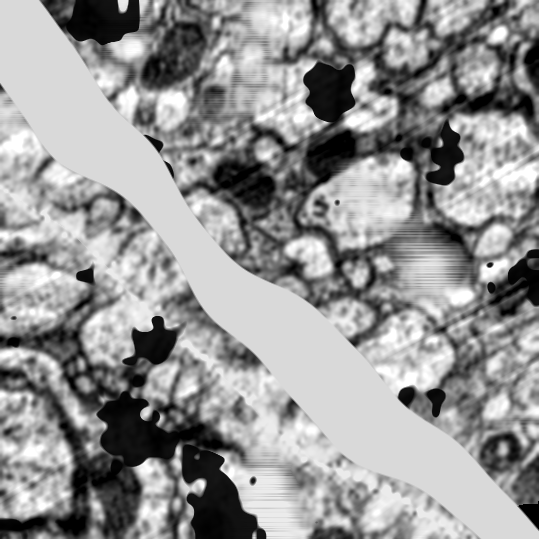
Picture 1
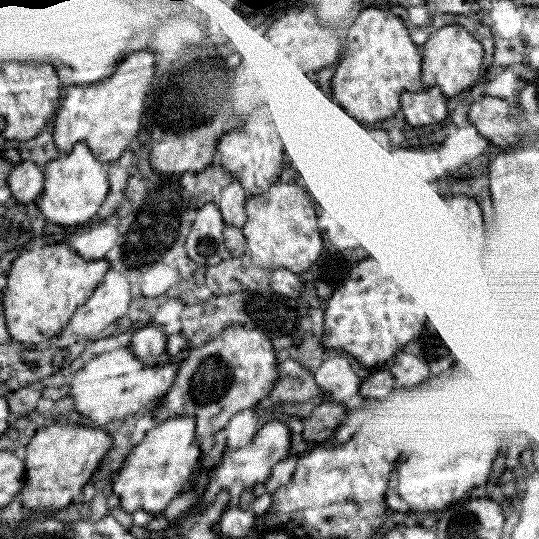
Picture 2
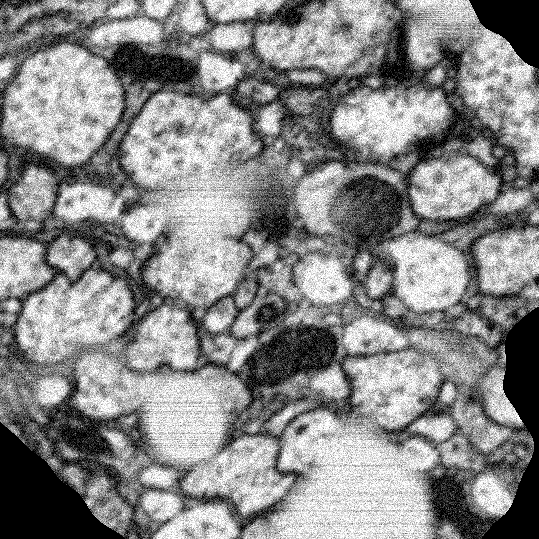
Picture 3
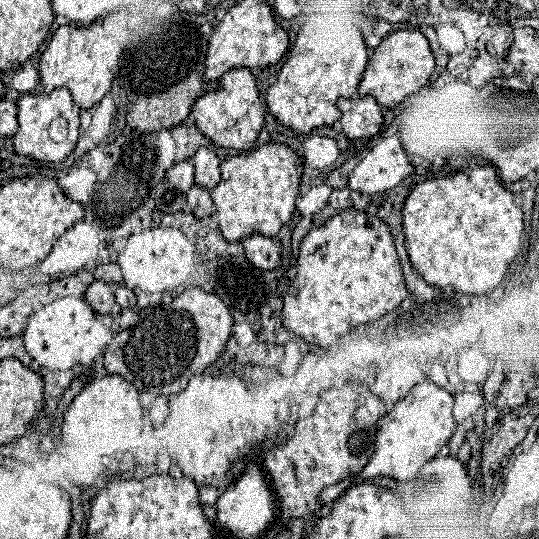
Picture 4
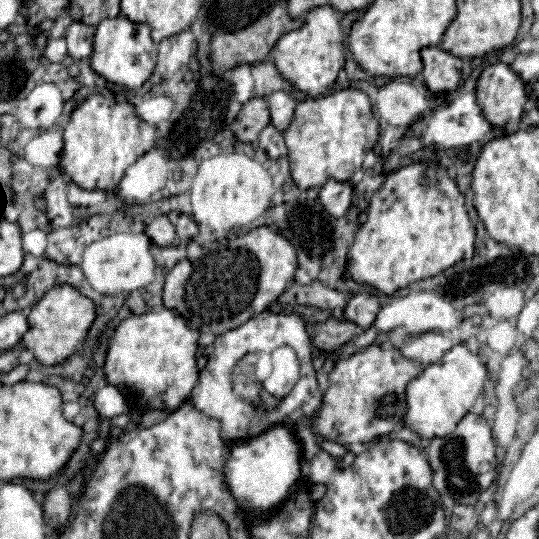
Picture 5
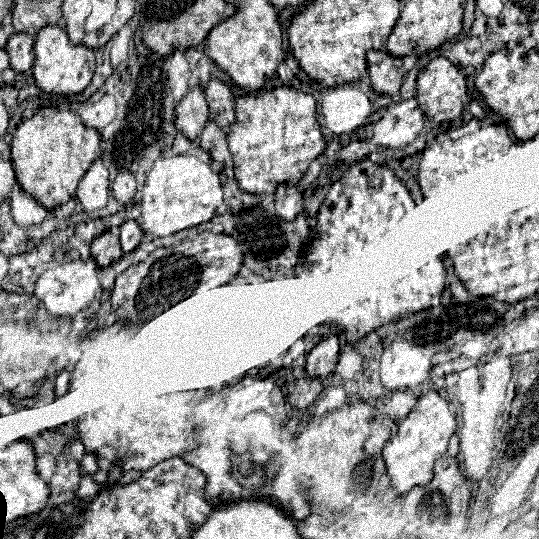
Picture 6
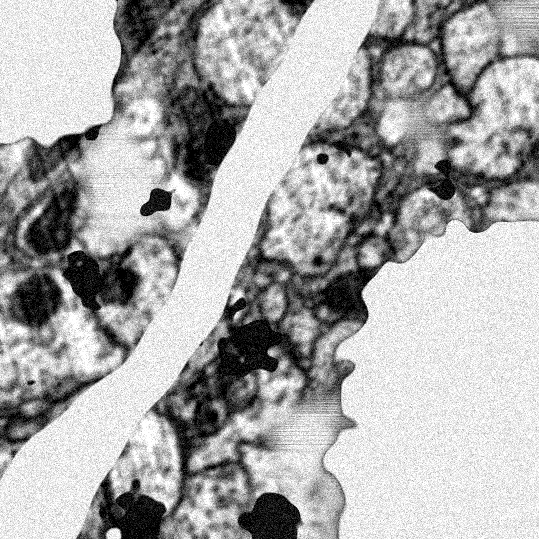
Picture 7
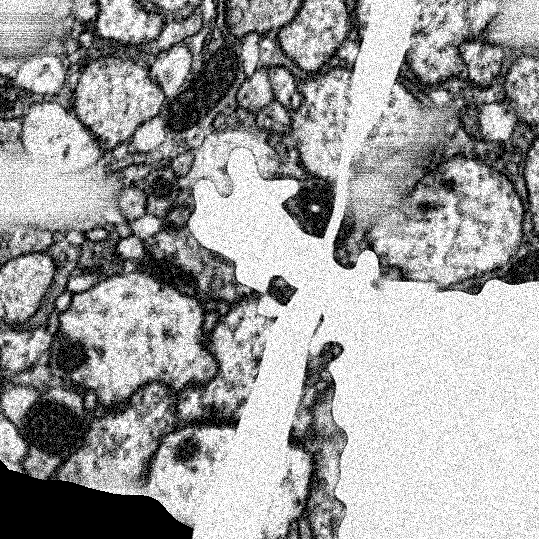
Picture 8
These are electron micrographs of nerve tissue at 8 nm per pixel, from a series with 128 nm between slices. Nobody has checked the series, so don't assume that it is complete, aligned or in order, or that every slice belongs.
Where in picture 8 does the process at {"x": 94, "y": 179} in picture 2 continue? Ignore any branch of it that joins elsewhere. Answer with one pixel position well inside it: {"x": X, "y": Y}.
{"x": 122, "y": 19}

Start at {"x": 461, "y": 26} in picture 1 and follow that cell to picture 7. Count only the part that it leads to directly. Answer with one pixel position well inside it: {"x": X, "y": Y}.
{"x": 469, "y": 38}

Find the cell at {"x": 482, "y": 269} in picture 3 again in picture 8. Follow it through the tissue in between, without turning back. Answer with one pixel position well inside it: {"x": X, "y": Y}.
{"x": 20, "y": 285}

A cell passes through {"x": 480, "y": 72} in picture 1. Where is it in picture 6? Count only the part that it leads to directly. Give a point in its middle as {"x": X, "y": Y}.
{"x": 442, "y": 92}

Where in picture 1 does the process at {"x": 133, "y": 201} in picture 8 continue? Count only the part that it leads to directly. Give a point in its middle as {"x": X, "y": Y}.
{"x": 105, "y": 210}

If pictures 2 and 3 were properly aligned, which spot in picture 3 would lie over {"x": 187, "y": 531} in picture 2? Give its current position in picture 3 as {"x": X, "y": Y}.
{"x": 471, "y": 116}

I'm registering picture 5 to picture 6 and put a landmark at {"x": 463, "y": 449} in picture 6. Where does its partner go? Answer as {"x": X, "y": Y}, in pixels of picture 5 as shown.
{"x": 493, "y": 399}

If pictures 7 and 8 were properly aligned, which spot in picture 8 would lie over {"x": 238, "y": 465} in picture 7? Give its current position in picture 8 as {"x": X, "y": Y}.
{"x": 182, "y": 379}

